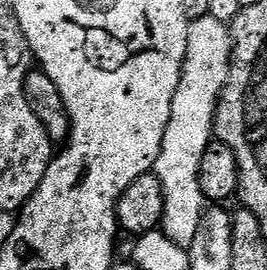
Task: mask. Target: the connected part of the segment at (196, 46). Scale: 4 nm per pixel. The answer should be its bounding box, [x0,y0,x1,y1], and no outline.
[152,16,233,247]

